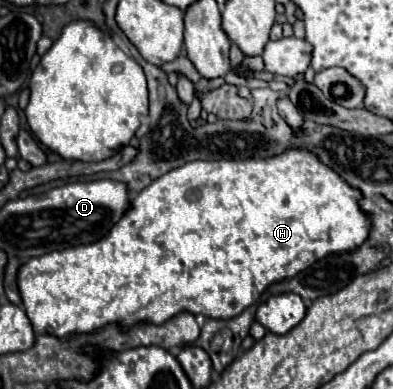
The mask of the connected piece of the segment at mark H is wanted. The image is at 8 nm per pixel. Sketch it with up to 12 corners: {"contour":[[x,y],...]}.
{"contour":[[309,150],[195,160],[31,258],[59,338],[233,318],[369,238]]}

